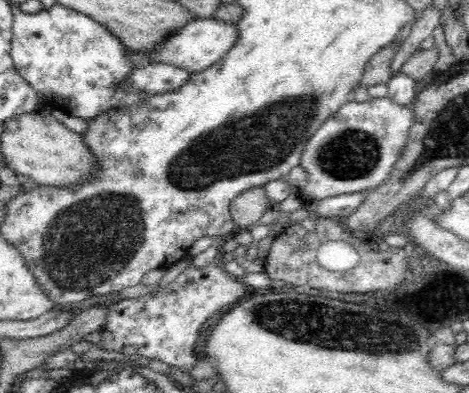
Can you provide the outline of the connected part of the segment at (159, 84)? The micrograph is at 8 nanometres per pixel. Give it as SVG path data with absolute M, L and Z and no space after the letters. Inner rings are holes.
M151 64L136 67L127 76L129 82L123 82L121 87L139 89L145 95L161 94L180 87L190 77L191 72L170 64Z

